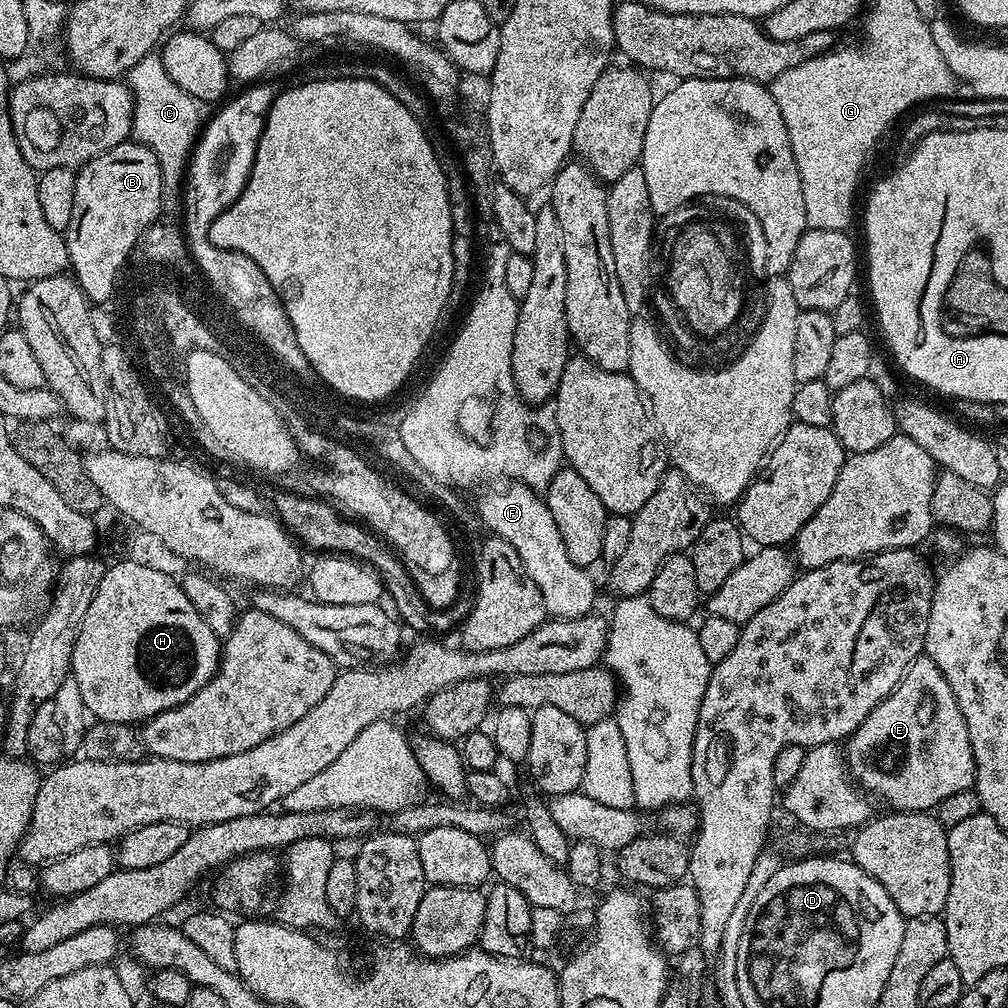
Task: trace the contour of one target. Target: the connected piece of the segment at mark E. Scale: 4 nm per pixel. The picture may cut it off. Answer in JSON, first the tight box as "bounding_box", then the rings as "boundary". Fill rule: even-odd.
{"bounding_box":[846,654,976,812],"boundary":[[[923,654],[909,666],[899,686],[882,703],[874,706],[874,710],[870,710],[866,722],[858,726],[847,744],[846,764],[851,779],[869,797],[877,796],[885,800],[889,809],[898,812],[935,810],[942,798],[958,794],[958,790],[972,788],[976,782],[976,763],[970,746],[970,734],[966,730],[962,710],[958,710],[954,690],[950,690],[950,682],[946,682],[942,670],[938,670],[932,659]]]}

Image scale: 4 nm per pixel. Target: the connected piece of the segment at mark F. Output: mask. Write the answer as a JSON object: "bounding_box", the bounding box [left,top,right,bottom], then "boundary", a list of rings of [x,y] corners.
{"bounding_box":[478,482,596,620],"boundary":[[[500,482],[480,500],[478,520],[491,535],[502,538],[518,550],[526,574],[534,578],[538,594],[542,594],[545,613],[558,620],[582,618],[593,611],[596,604],[596,584],[591,580],[589,569],[574,566],[558,526],[548,509],[547,499],[538,494],[537,489],[517,482]]]}

